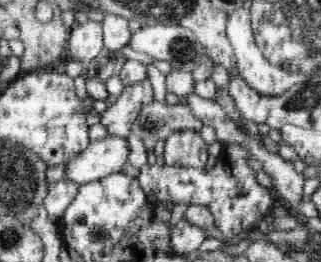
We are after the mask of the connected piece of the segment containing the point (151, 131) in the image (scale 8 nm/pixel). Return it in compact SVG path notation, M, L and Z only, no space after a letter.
M153 100L143 105L141 114L133 120L131 133L143 140L146 152L155 152L155 146L165 140L165 136L177 130L193 130L200 132L204 126L193 115L187 104L178 102L169 105Z

